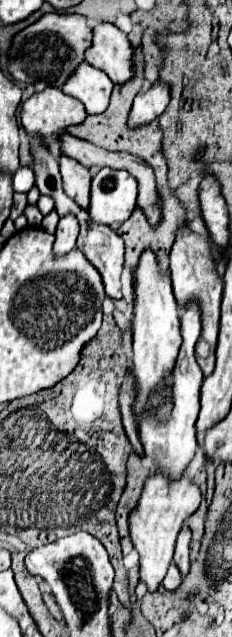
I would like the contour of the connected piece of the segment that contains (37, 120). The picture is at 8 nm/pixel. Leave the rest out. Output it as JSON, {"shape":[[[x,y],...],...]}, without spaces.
{"shape":[[[46,86],[42,92],[32,94],[20,112],[22,126],[28,134],[40,136],[48,146],[56,144],[56,136],[70,124],[80,124],[86,118],[86,108],[80,100],[66,96],[56,86]]]}

